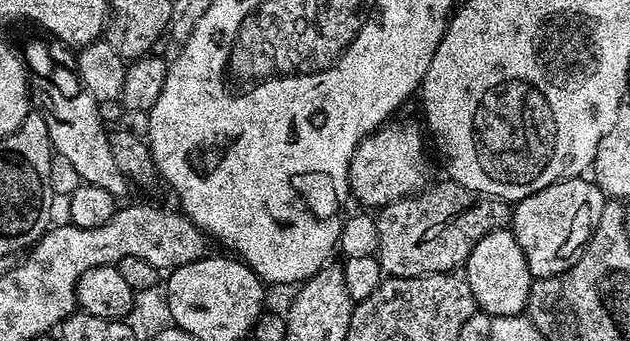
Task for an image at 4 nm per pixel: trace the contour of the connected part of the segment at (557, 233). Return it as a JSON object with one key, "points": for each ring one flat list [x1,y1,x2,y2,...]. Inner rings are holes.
{"points":[[579,177,556,181,513,204,512,230,520,249,524,249,524,261,528,261,534,279,556,277,556,273,564,273,572,266,592,237,606,202,608,196,593,178]]}

